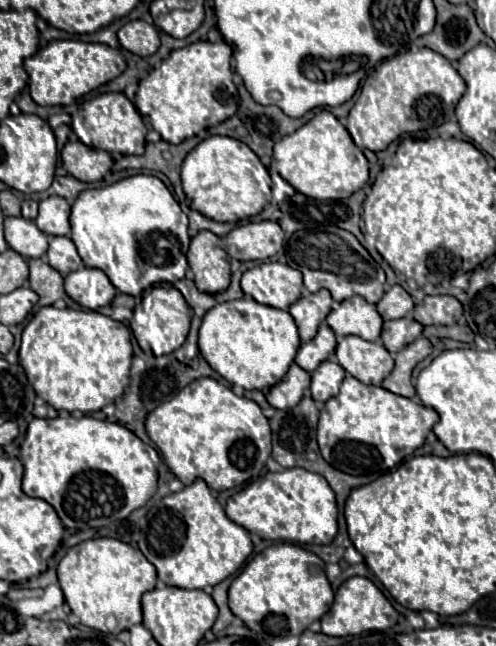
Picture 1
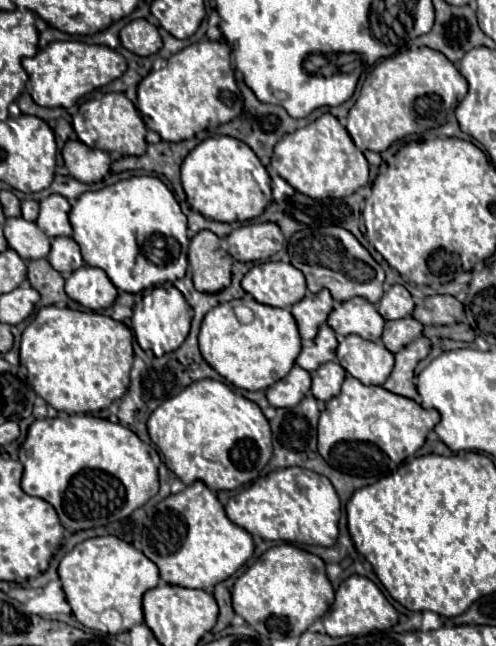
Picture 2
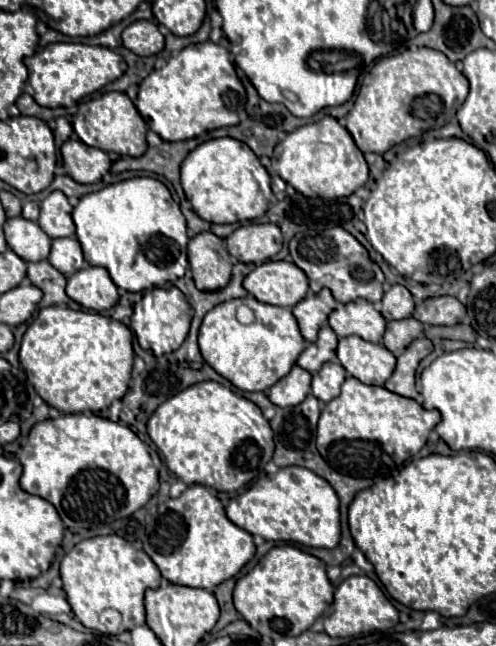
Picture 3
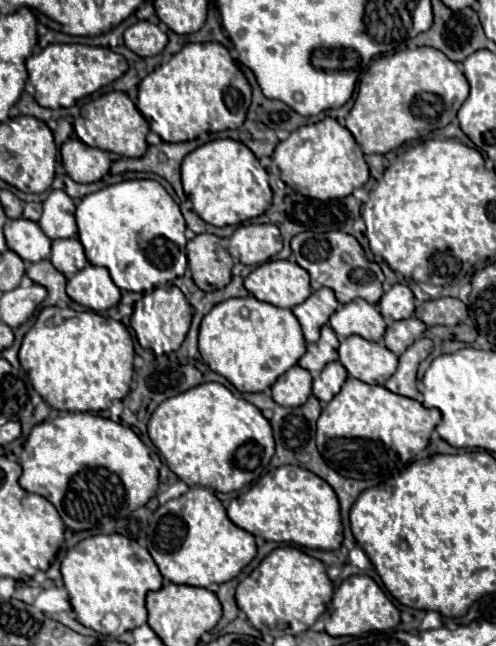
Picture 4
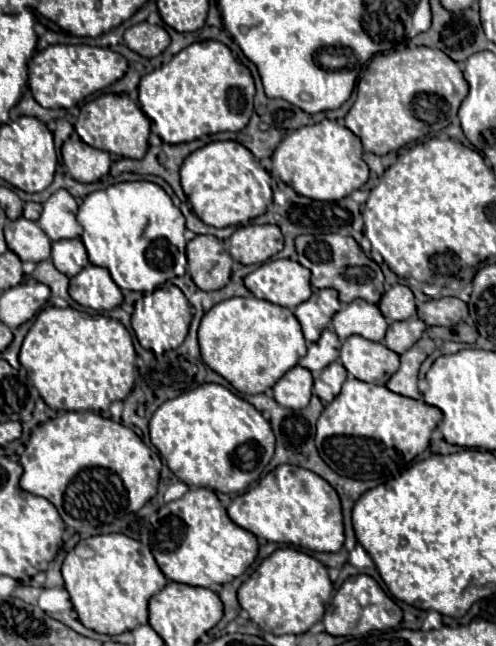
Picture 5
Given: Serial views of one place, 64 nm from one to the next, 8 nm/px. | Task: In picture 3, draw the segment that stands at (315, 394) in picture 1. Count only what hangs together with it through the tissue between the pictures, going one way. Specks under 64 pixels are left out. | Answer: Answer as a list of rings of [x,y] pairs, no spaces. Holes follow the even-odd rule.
[[[328,362],[312,376],[312,394],[322,402],[330,402],[340,394],[340,386],[344,378],[346,378],[346,370],[340,364]]]

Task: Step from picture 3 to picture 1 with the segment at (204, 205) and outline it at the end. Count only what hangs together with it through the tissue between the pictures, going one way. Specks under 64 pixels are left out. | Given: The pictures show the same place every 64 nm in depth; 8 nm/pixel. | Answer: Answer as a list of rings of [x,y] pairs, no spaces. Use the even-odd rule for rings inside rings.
[[[210,136],[184,160],[180,178],[190,206],[216,222],[240,222],[256,216],[271,198],[267,168],[244,142],[230,136]]]

